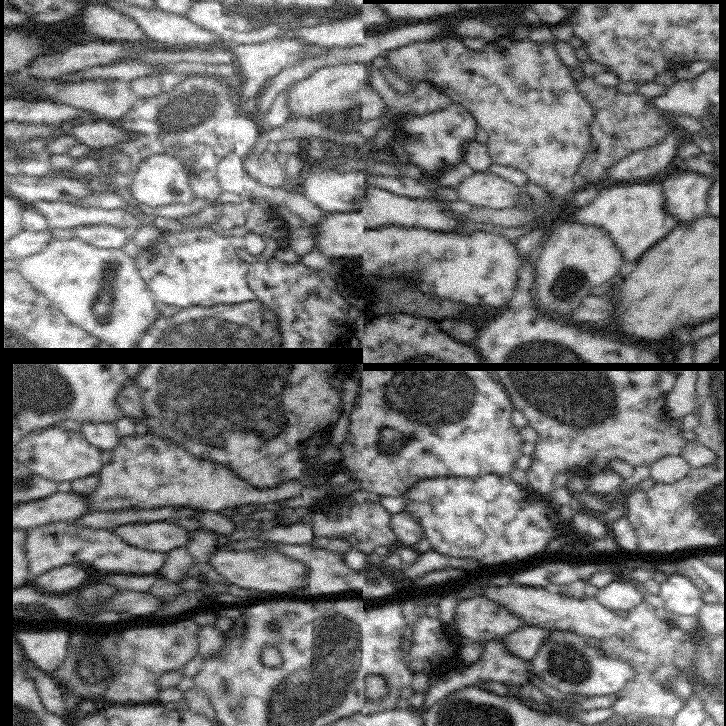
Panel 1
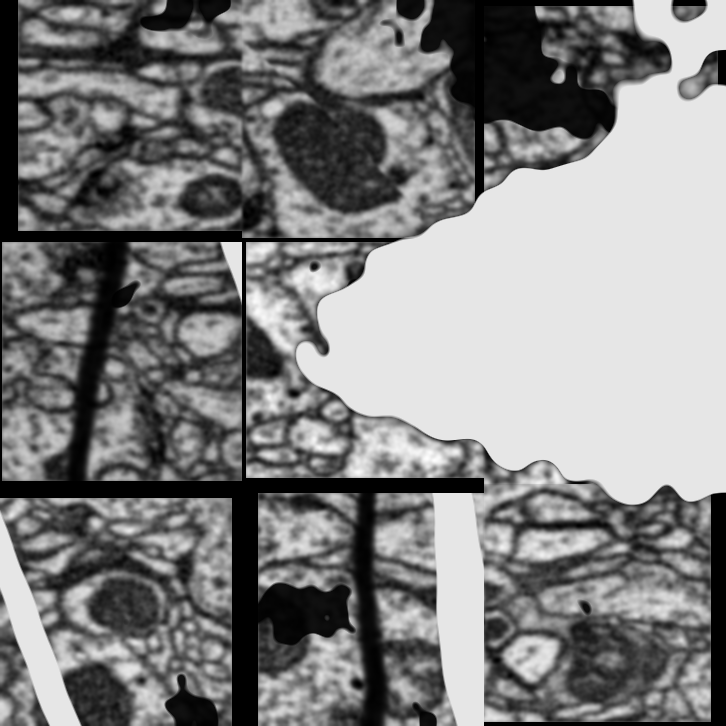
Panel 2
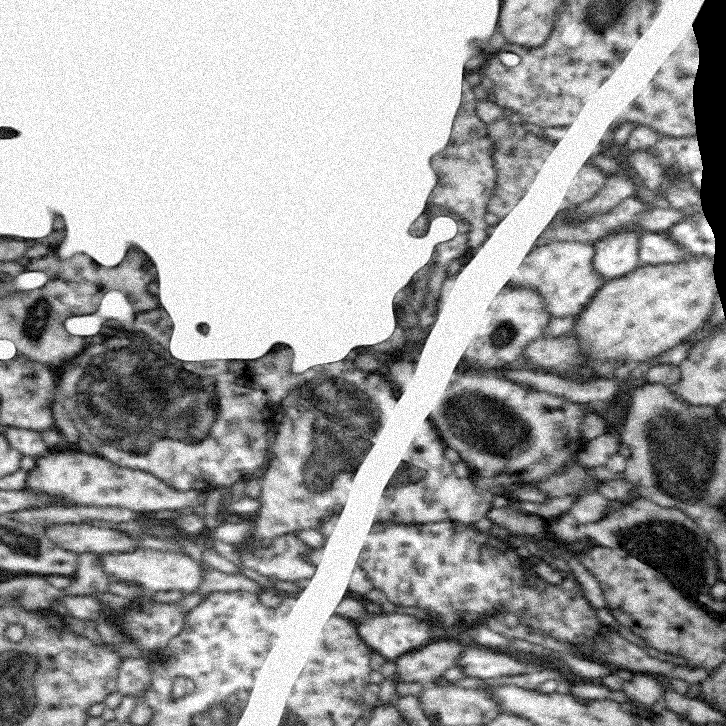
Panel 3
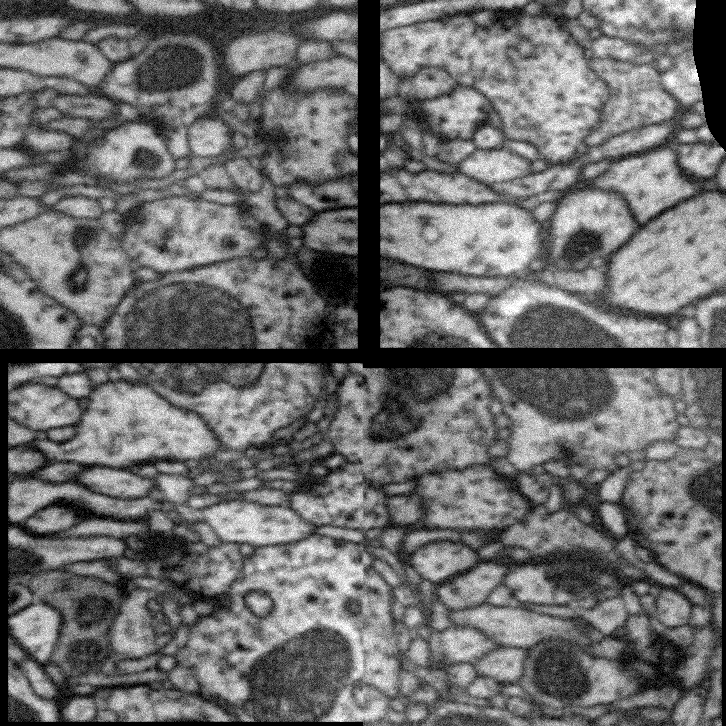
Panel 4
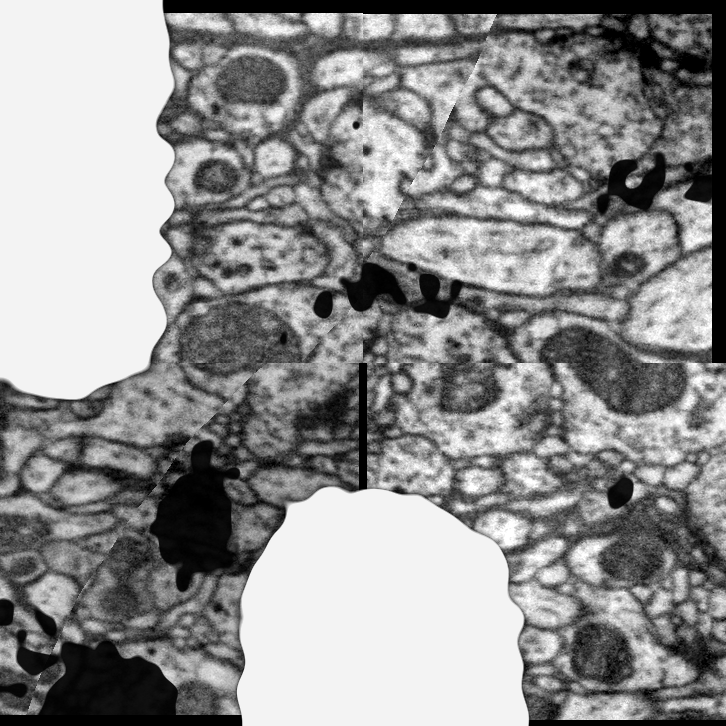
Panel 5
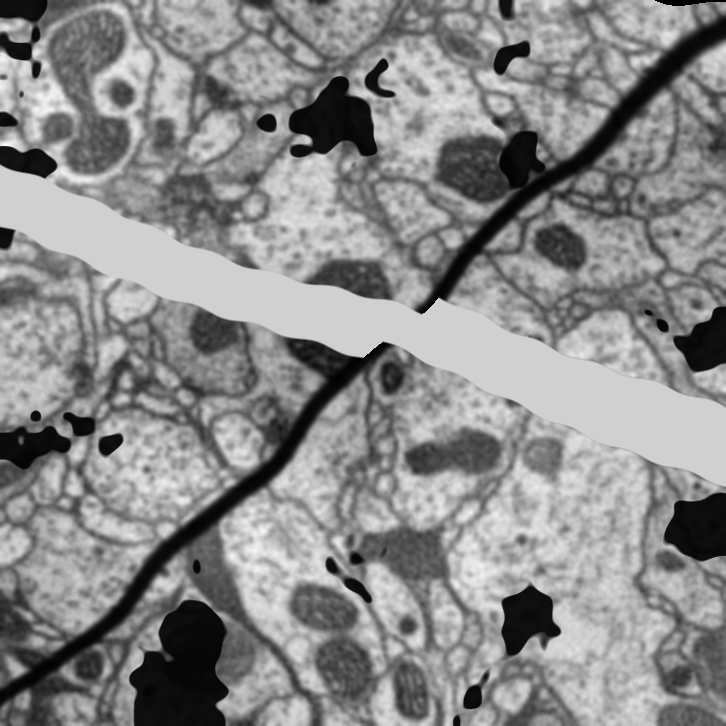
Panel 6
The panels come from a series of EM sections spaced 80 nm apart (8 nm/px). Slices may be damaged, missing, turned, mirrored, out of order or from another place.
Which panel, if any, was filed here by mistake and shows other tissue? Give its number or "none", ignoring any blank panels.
6

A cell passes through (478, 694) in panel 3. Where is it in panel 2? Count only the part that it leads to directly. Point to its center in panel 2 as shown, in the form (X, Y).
(188, 438)

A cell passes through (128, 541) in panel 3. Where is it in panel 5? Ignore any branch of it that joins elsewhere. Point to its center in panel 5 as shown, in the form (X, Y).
(95, 453)

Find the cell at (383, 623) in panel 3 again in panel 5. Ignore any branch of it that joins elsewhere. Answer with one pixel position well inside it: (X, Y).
(498, 531)

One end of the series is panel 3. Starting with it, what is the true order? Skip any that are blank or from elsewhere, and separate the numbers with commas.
3, 1, 4, 5, 2

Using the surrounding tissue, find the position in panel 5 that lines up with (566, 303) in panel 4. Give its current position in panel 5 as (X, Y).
(598, 328)

